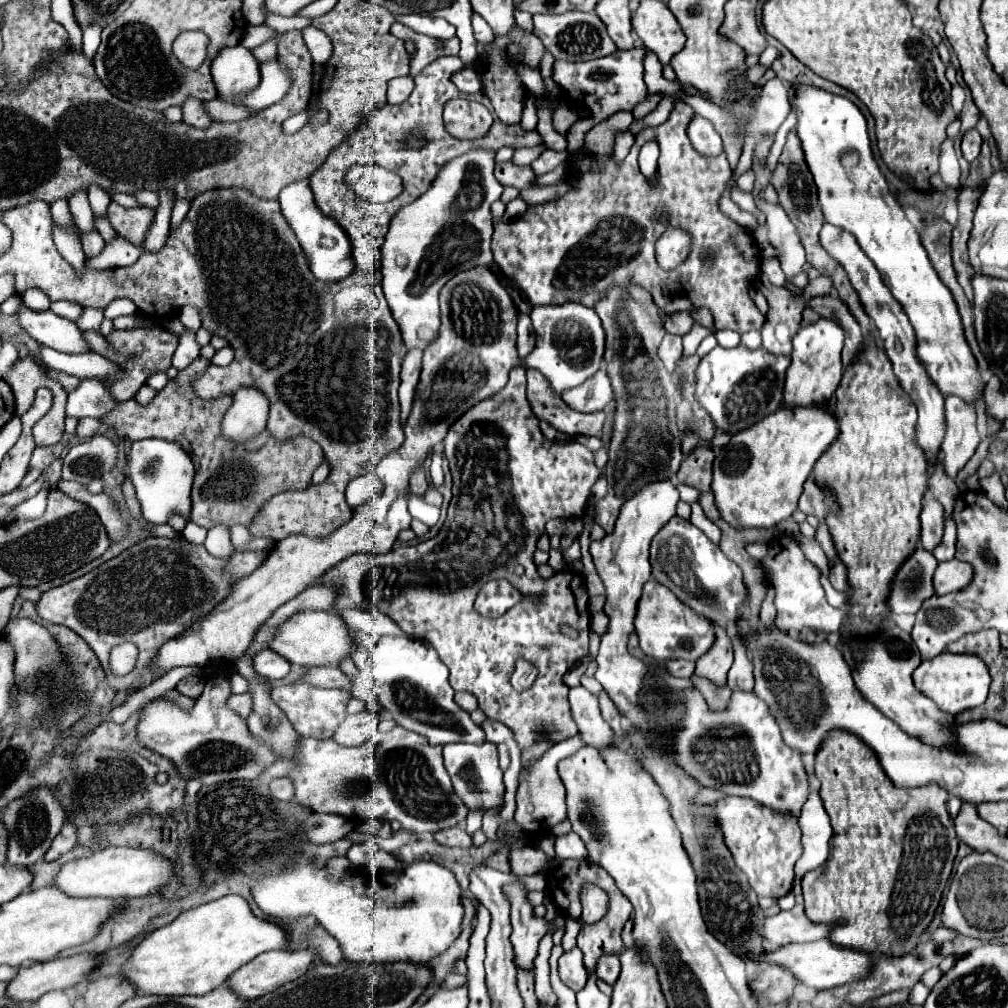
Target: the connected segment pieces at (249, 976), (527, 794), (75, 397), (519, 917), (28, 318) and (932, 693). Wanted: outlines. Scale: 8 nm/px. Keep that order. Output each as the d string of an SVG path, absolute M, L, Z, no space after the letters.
M309 950L297 952L265 952L237 970L225 986L233 988L243 998L259 998L279 986L301 978L313 964Z
M573 736L571 740L563 740L555 746L551 746L539 760L535 760L529 768L525 768L519 774L519 786L517 786L517 794L515 794L515 800L517 800L515 822L527 834L535 834L535 830L551 828L567 818L567 814L565 814L565 788L563 788L563 782L557 774L557 762L567 758L567 756L573 756L581 746L583 744L581 744L579 736Z
M83 380L81 386L69 394L67 400L67 416L71 418L101 418L115 406L115 398L107 392L107 388L99 380Z
M523 882L505 884L503 894L511 906L511 944L515 948L515 962L523 970L531 970L541 938L549 932L549 926L565 926L565 916L559 916L559 920L555 918L553 924L547 924L545 918L535 916L533 904L527 900L527 888Z
M21 304L15 314L17 314L21 328L37 342L47 344L49 348L55 348L67 354L89 352L83 332L75 326L75 322L61 318L53 314L51 310L45 310L45 312L29 310L25 304Z
M941 652L939 656L921 662L921 666L913 674L913 682L921 694L931 698L941 710L955 716L963 710L971 710L985 702L991 678L989 678L989 670L981 658L967 656L967 654Z

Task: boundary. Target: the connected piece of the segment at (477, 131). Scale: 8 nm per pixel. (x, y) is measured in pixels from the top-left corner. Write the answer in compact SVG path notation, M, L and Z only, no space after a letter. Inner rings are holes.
M455 98L455 100L449 100L445 104L443 120L445 120L445 128L453 136L479 138L479 136L487 134L491 122L493 122L493 116L479 102Z

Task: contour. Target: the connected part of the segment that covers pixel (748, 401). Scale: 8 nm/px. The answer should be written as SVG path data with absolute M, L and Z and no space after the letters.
M741 344L737 348L725 350L717 346L705 358L701 358L701 364L695 372L697 378L695 398L709 412L715 428L727 434L737 434L739 432L737 420L741 414L751 412L761 418L779 408L783 398L787 366L789 356L771 356L765 348L749 350L747 346Z

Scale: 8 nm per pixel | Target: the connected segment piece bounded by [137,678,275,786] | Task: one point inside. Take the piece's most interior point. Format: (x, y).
(209, 742)

